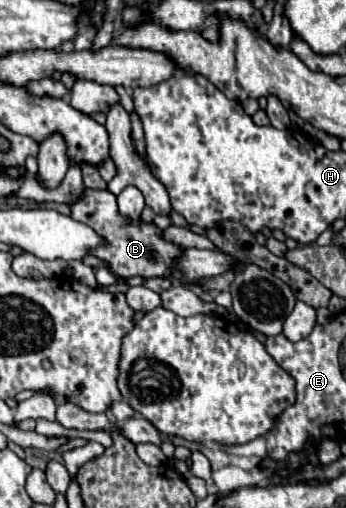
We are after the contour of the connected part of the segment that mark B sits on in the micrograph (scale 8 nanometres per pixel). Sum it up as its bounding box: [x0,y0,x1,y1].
[71,190,181,278]

